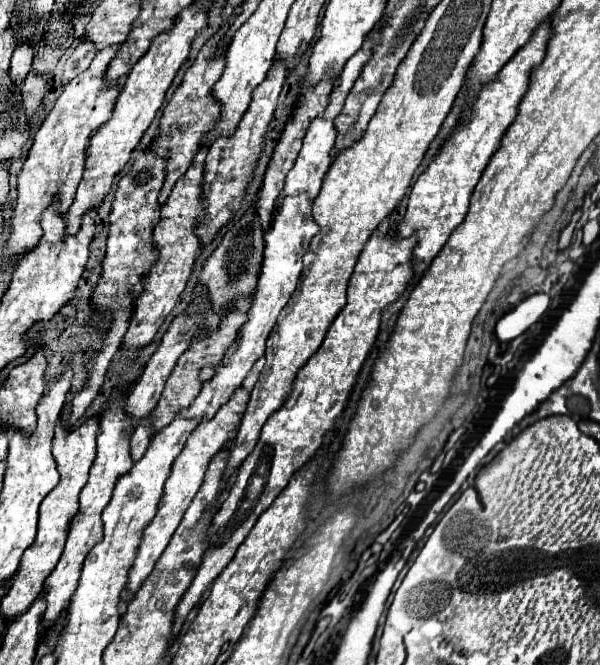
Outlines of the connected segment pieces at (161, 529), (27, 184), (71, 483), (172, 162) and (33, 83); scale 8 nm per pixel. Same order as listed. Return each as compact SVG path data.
M238 388L232 398L228 400L228 404L224 404L224 408L220 408L220 412L212 418L212 420L202 420L202 424L198 424L198 428L190 434L184 450L180 452L180 456L174 460L172 464L172 474L168 476L166 484L164 484L164 494L162 500L158 504L158 514L152 518L152 522L142 530L140 536L140 544L136 550L136 558L130 566L128 572L128 580L126 580L126 590L128 592L138 592L138 588L142 586L142 582L150 576L150 572L154 570L156 560L160 558L160 554L164 552L164 548L168 546L174 530L178 528L188 504L192 502L194 494L200 490L202 482L204 482L204 474L210 462L210 456L214 456L222 446L226 446L232 438L234 438L234 430L238 428L242 414L246 410L246 402L248 402L248 392Z
M118 46L102 48L90 68L82 74L78 74L70 84L64 86L60 98L56 100L54 108L42 122L40 130L34 136L34 144L28 152L28 158L18 174L18 204L14 208L12 216L12 234L8 238L8 244L4 248L4 256L18 260L26 250L34 248L38 244L38 238L42 236L42 226L40 218L42 212L50 206L54 196L60 198L60 210L68 212L76 186L82 180L84 172L84 156L86 148L90 142L90 136L110 120L120 84L118 82L108 82L106 78L106 68L110 60L116 56Z
M60 416L54 440L52 440L52 454L58 464L60 482L58 486L42 500L40 504L40 520L38 520L38 534L34 544L24 552L20 568L14 574L14 580L10 584L8 594L2 598L2 612L8 620L28 610L30 602L42 592L44 580L54 570L54 566L60 560L60 554L64 550L64 540L68 534L68 526L72 522L72 516L78 512L78 494L84 488L88 480L88 470L96 458L96 434L98 434L98 416L90 416L76 428L66 428L64 420Z
M214 34L204 46L202 50L198 52L194 64L188 68L182 84L178 86L178 90L174 92L172 100L168 102L168 106L164 108L164 114L160 118L160 136L154 140L154 152L158 156L164 156L168 158L168 168L166 168L166 180L164 180L164 186L162 186L162 194L160 194L160 204L166 202L166 198L170 196L170 190L174 188L176 180L180 176L186 174L188 166L192 164L198 148L200 148L200 142L204 140L204 136L208 132L214 130L214 126L218 124L220 116L222 116L222 104L210 94L214 82L218 82L218 78L222 76L224 68L226 68L226 46L220 48L220 40L222 36L220 34Z
M30 72L20 90L22 90L22 104L26 114L34 114L46 94L46 78Z

